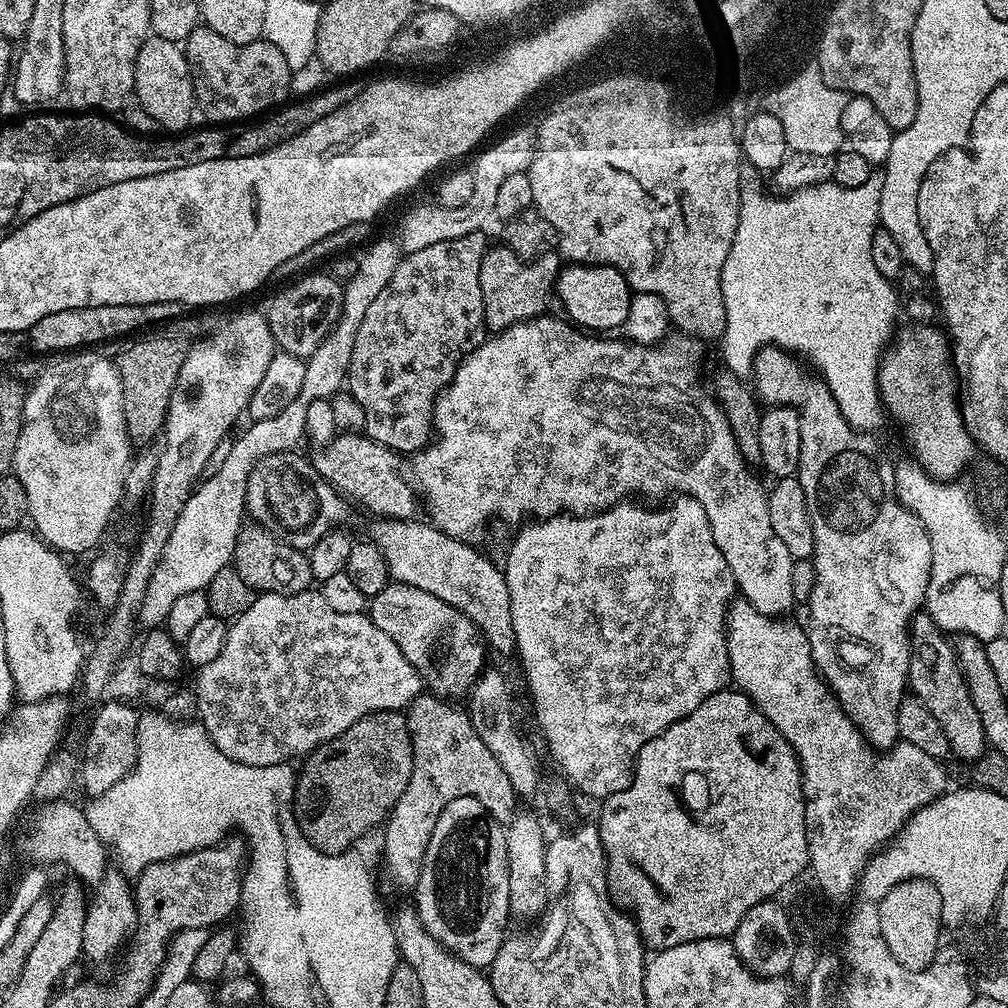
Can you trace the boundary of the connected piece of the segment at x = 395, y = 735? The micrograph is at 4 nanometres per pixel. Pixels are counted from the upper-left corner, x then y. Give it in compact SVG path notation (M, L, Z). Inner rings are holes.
M403 711L371 712L364 716L350 730L326 741L313 752L307 753L304 769L299 769L294 797L296 821L306 839L321 852L339 854L353 847L355 840L360 840L372 827L383 825L388 814L402 798L410 782L414 766L412 753L412 735L408 729L408 717Z

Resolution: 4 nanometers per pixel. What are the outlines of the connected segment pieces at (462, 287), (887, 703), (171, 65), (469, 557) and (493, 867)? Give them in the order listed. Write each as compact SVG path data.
M483 231L471 232L407 253L385 288L370 303L358 327L346 388L365 411L363 435L397 454L411 454L429 443L434 432L432 407L436 404L437 396L444 391L445 384L454 378L460 361L486 339L480 285L480 267L486 251L484 235Z
M765 346L753 359L750 376L756 379L755 395L765 405L786 404L800 415L802 450L798 479L806 494L814 530L814 550L810 557L814 566L814 590L806 605L808 641L817 672L824 677L857 728L865 734L876 732L870 736L873 745L891 746L900 735L898 710L909 687L910 625L912 617L925 603L924 595L930 582L930 534L926 534L926 526L916 513L897 496L896 469L872 437L875 435L855 428L842 414L828 383L811 371L804 372L799 362L793 353L783 348Z
M149 35L144 40L142 47L139 48L138 58L135 59L135 86L133 91L139 104L144 106L161 129L166 128L165 131L176 134L185 131L189 127L188 122L192 114L192 108L194 109L194 96L189 91L191 86L192 74L183 49L173 40Z
M376 518L371 521L370 540L385 556L389 577L400 585L426 590L426 594L442 598L442 602L454 606L472 620L491 651L493 648L504 656L513 655L516 652L516 635L510 614L510 590L503 571L497 565L495 568L479 552L479 547L438 530L431 522L421 520Z
M477 796L454 798L444 807L430 834L424 864L420 867L420 877L414 889L414 907L429 934L442 942L442 946L449 948L455 956L481 970L491 969L509 931L511 906L505 831L505 825L492 817Z

